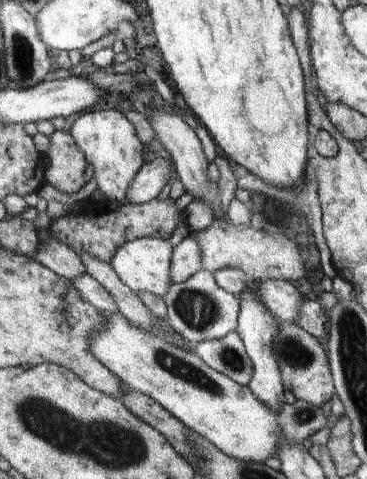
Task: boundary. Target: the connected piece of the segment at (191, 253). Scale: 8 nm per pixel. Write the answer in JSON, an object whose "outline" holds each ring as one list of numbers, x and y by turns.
{"outline":[[189,234,173,247,170,255,170,283,178,284,191,279,192,275,202,270,200,261,202,261,202,251,198,247,198,241]]}

